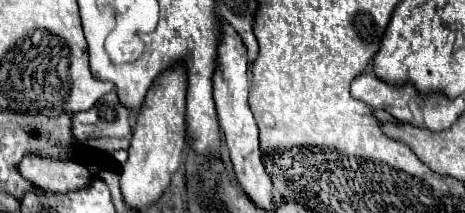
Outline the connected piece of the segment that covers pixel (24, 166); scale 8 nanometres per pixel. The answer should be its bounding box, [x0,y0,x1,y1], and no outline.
[17,153,91,193]

